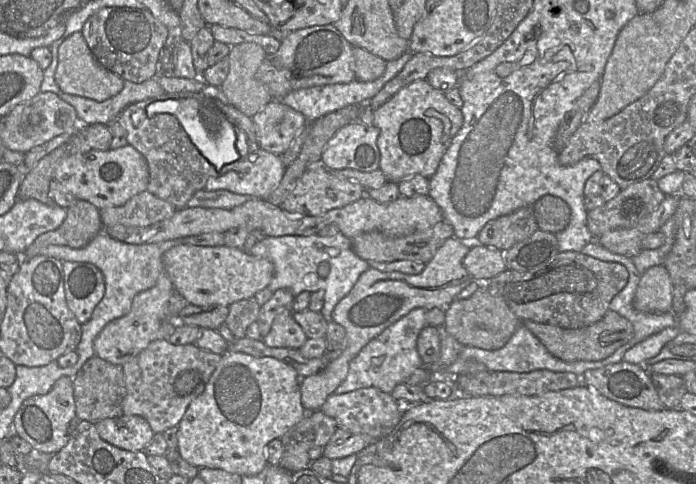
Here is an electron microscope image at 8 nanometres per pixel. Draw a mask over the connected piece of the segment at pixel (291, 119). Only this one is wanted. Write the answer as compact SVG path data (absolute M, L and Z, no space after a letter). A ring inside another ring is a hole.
M272 100L251 118L258 146L276 155L282 155L308 123L303 114L279 100Z

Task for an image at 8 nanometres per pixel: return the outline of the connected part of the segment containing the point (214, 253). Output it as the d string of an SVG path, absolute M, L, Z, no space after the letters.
M179 244L165 252L162 261L164 272L169 276L175 291L181 294L188 304L199 307L210 305L229 307L237 301L254 297L257 292L268 287L274 275L274 265L269 259L256 257L243 249L225 245L206 247Z

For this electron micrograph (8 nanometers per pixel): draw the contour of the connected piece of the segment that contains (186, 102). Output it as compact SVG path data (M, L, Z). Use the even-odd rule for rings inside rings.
M202 92L193 93L196 94L196 97L157 101L148 105L146 108L147 117L153 117L158 113L170 113L175 115L192 143L215 167L216 171L219 172L225 165L238 161L241 158L235 145L236 125L226 119L213 99L204 96Z

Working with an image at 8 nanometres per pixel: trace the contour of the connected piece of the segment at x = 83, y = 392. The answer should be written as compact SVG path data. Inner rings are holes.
M98 356L85 362L73 377L73 396L78 420L96 422L123 414L122 401L125 396L123 365L113 365Z

